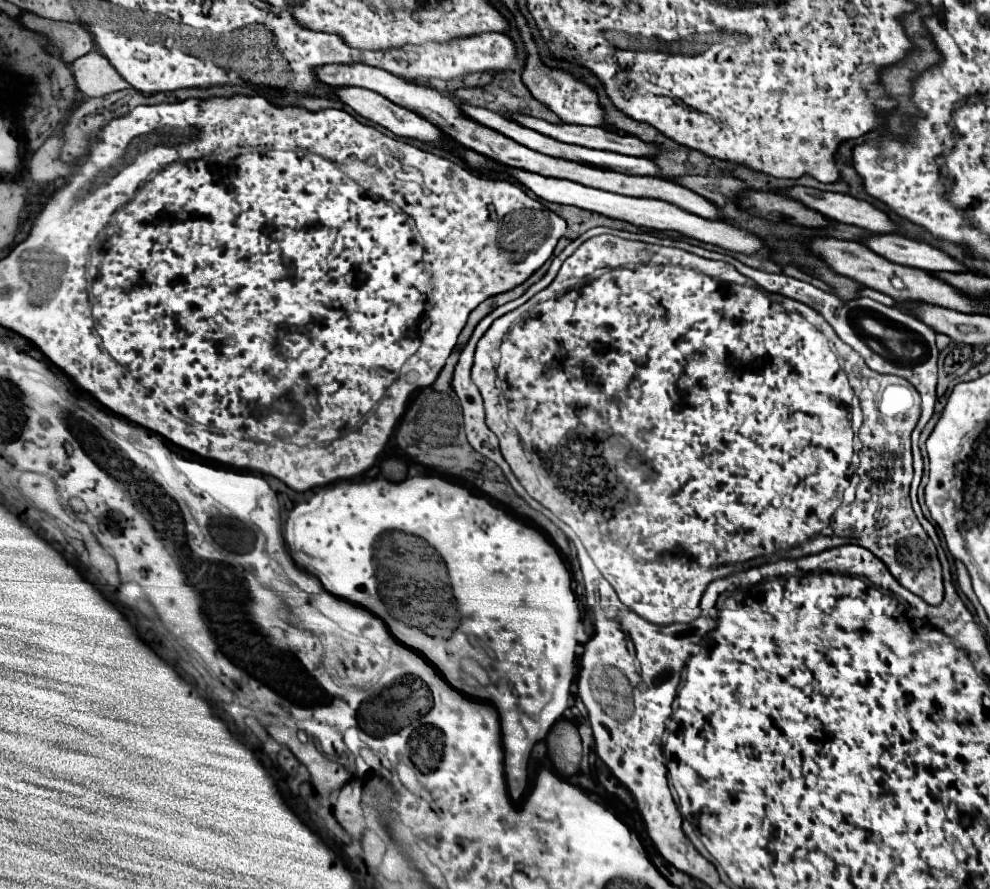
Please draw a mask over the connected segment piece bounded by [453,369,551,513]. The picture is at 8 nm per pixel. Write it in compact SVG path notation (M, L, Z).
M469 369L469 373L465 373L465 375L469 375L469 377L455 377L455 375L453 375L453 391L457 393L459 403L461 403L461 409L463 409L463 427L465 427L465 435L467 435L471 447L473 447L475 451L479 451L481 455L485 455L487 459L495 461L495 463L501 467L501 471L503 471L503 475L507 477L507 481L511 483L511 487L515 489L515 493L523 498L533 509L541 513L551 513L531 498L525 489L519 485L519 481L513 477L509 465L507 465L505 459L501 457L499 441L497 441L495 433L485 425L483 399L481 399L479 389L477 389L475 383L471 381L471 369Z

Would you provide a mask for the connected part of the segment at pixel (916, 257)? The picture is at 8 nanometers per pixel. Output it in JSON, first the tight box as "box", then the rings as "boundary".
{"box":[867,235,969,273],"boundary":[[[871,235],[871,239],[867,239],[867,247],[893,263],[915,267],[915,269],[925,269],[933,273],[937,271],[967,273],[969,271],[965,265],[961,265],[957,259],[953,259],[945,251],[929,243],[907,239],[901,235]]]}

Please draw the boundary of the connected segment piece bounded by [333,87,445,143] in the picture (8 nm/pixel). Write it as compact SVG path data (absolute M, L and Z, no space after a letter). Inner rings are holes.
M337 87L333 89L335 97L345 103L347 107L351 107L357 115L361 115L363 119L371 121L373 125L379 125L387 131L391 131L393 135L397 137L409 137L409 139L419 139L419 141L425 141L425 143L433 143L433 141L441 141L445 139L445 135L433 127L431 123L427 123L425 119L421 119L419 115L413 115L411 111L405 111L403 107L397 107L395 103L391 103L389 99L385 99L383 95L377 95L375 91L367 91L367 89L361 89L361 87Z

